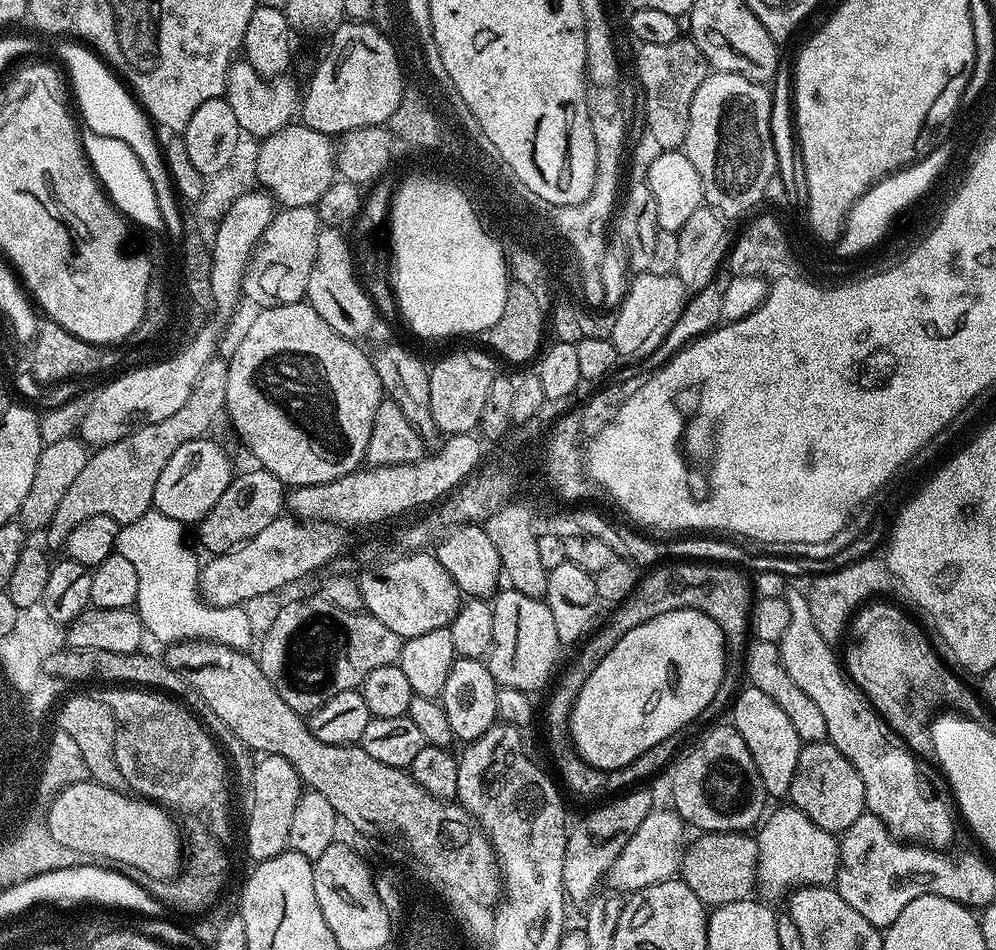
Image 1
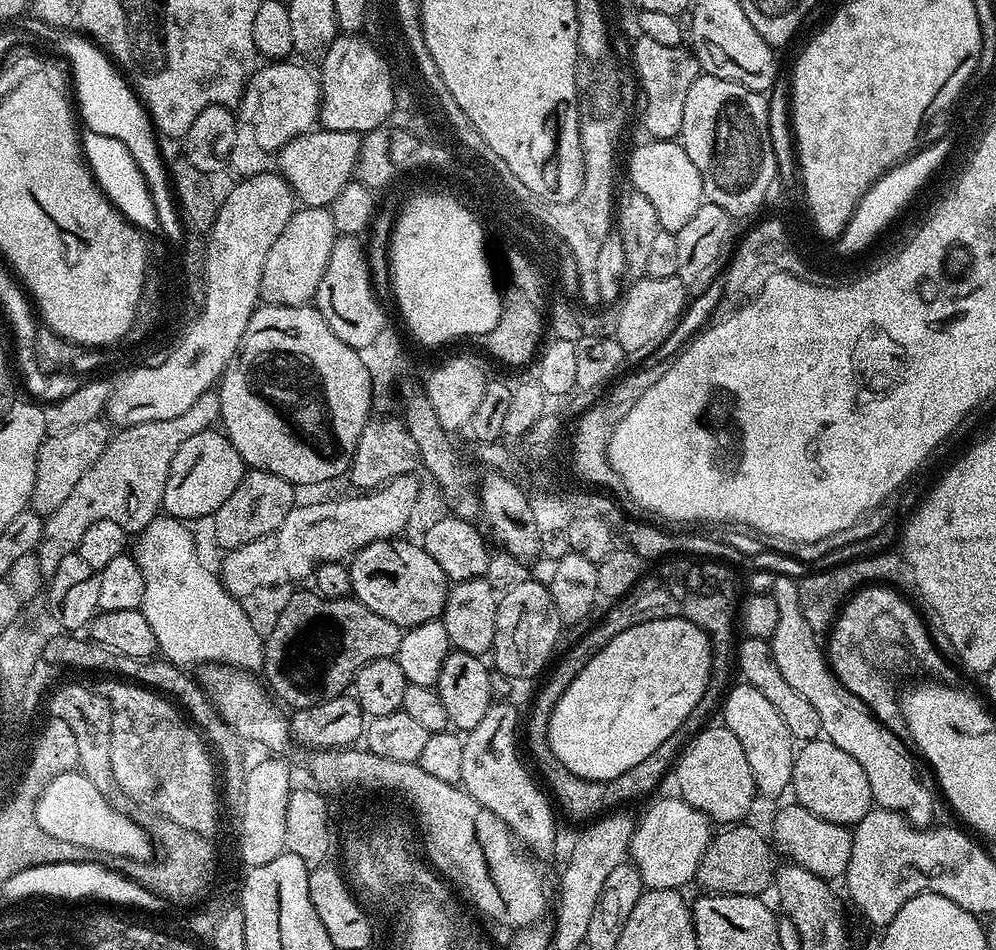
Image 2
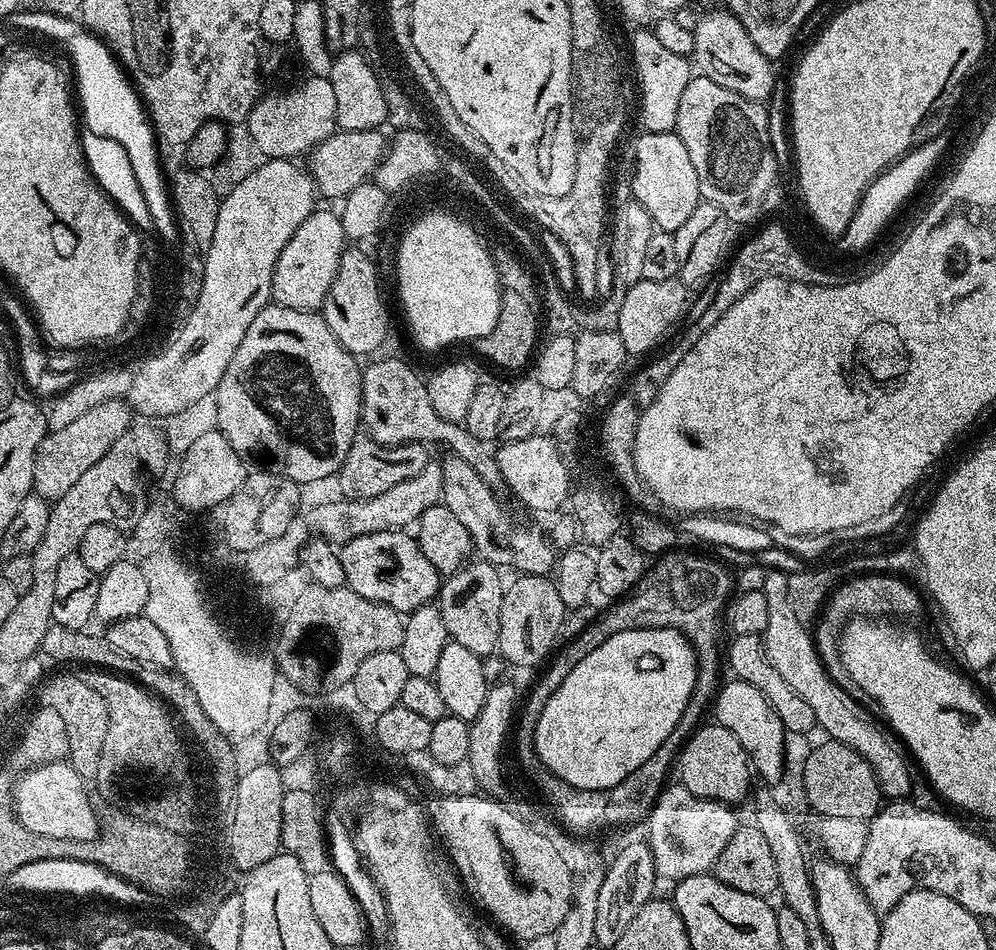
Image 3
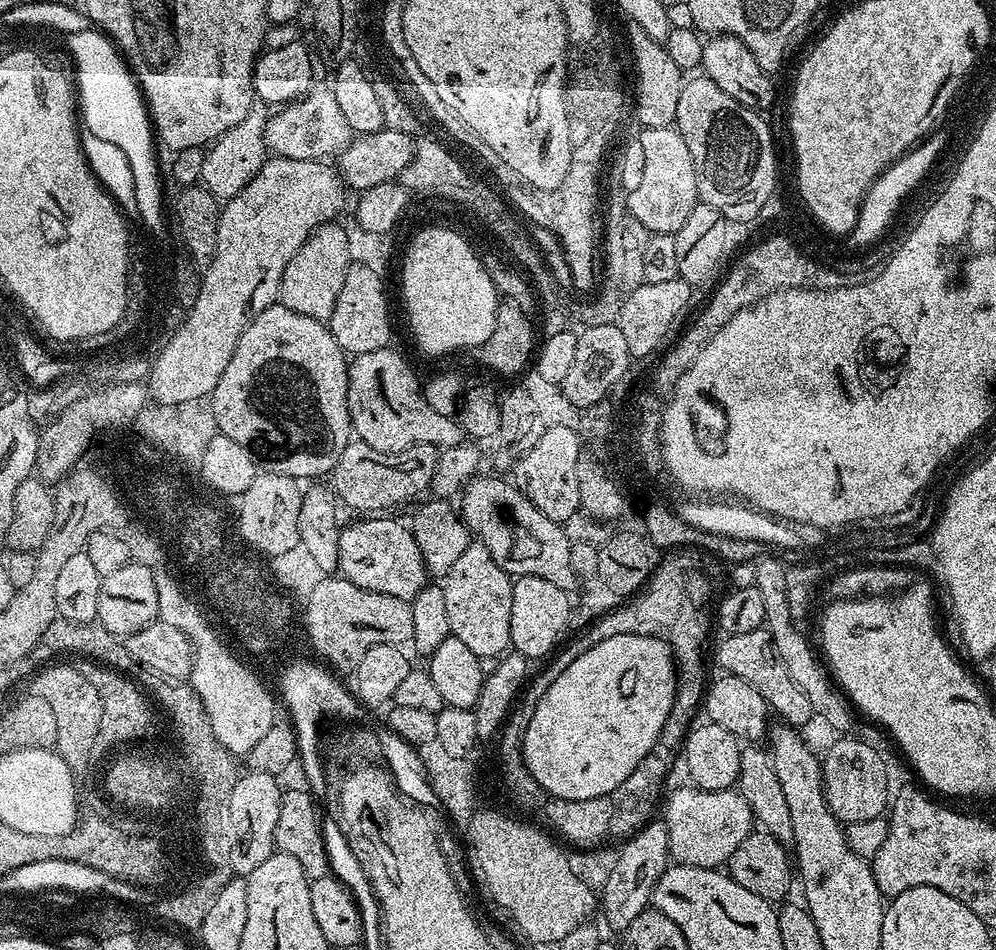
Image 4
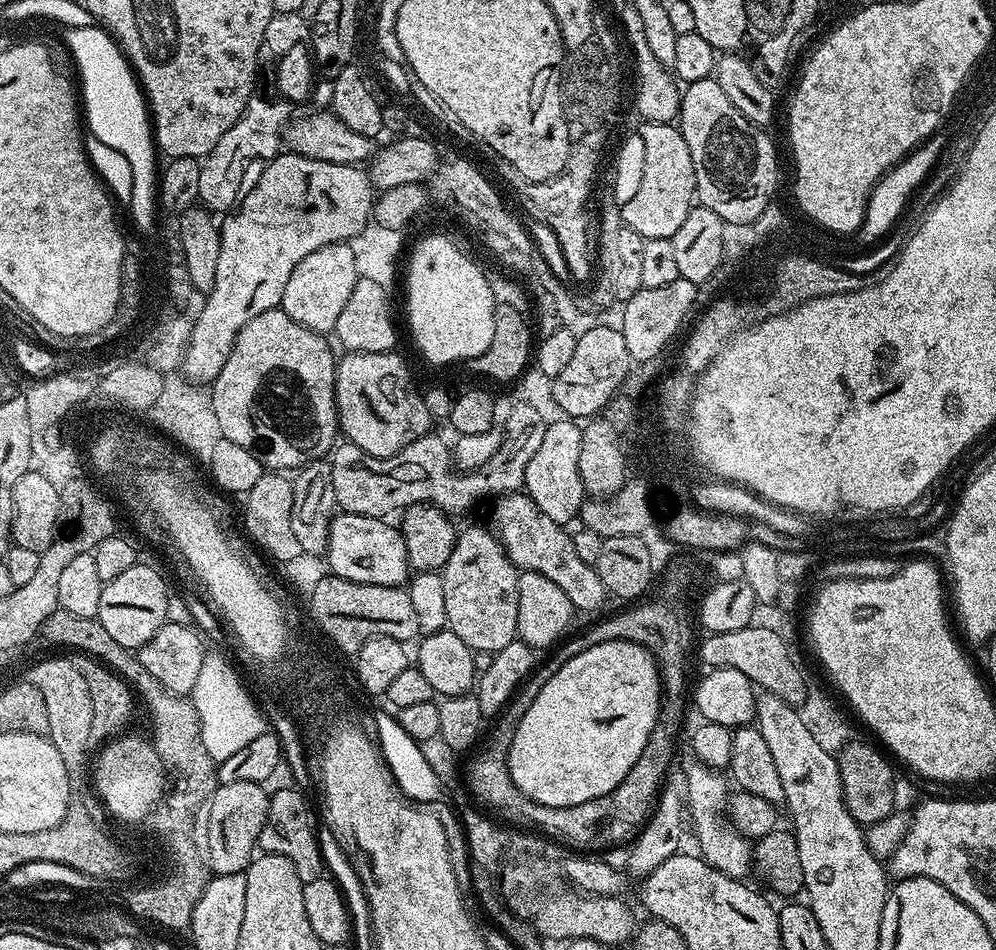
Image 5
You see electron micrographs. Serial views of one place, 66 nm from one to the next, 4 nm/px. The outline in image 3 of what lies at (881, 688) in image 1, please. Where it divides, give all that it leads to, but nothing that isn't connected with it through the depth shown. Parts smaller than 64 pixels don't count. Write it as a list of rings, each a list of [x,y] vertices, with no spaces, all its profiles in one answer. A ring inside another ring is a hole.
[[[869,572],[853,575],[837,586],[836,591],[829,596],[827,604],[824,605],[822,615],[814,624],[816,649],[830,678],[843,681],[846,676],[840,653],[840,633],[845,622],[855,620],[857,616],[904,618],[900,616],[919,614],[920,596],[908,584],[911,583],[903,576],[889,576],[887,572]]]

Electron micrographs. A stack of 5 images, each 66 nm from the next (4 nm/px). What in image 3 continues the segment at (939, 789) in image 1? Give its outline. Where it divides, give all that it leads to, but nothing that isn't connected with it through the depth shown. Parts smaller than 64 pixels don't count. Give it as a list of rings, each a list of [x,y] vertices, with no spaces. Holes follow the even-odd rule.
[[[769,570],[764,583],[763,593],[766,598],[768,618],[766,630],[762,635],[766,658],[770,658],[770,666],[774,666],[774,670],[782,674],[782,679],[792,689],[798,690],[798,694],[802,694],[804,701],[814,709],[814,718],[819,731],[824,731],[823,735],[827,739],[850,746],[850,750],[862,754],[862,758],[870,762],[876,781],[880,783],[881,793],[885,797],[907,797],[911,793],[908,791],[912,788],[912,776],[908,773],[908,764],[904,761],[905,753],[901,745],[883,727],[880,729],[872,721],[871,714],[843,688],[845,685],[841,681],[830,678],[824,663],[820,660],[809,625],[798,622],[798,617],[794,614],[794,602],[791,601],[788,578],[789,573]]]

